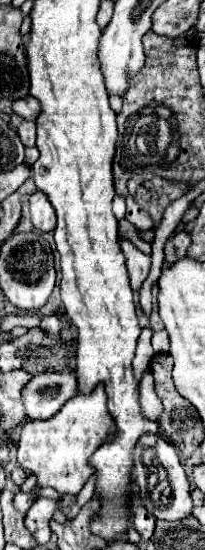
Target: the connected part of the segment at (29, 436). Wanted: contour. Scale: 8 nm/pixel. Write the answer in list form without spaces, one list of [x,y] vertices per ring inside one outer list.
[[[98,385],[94,393],[90,395],[72,397],[68,405],[64,405],[52,419],[26,421],[26,425],[22,425],[22,433],[18,441],[18,463],[26,471],[36,475],[40,487],[52,487],[58,491],[58,495],[76,495],[92,475],[92,467],[88,465],[90,455],[108,439],[108,433],[112,433],[112,427],[114,427],[114,421],[108,413],[105,388],[104,385]]]

